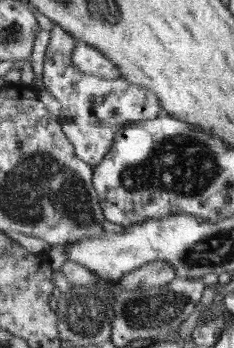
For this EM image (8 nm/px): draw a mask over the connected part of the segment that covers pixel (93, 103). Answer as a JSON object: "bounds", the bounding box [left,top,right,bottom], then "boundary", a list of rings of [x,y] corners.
{"bounds":[43,24,162,167],"boundary":[[[55,24],[45,52],[43,86],[61,105],[59,122],[77,148],[78,156],[96,167],[112,150],[113,140],[121,130],[138,121],[157,119],[162,110],[161,100],[149,88],[134,85],[124,78],[112,80],[78,71],[73,63],[75,48],[75,39]]]}

